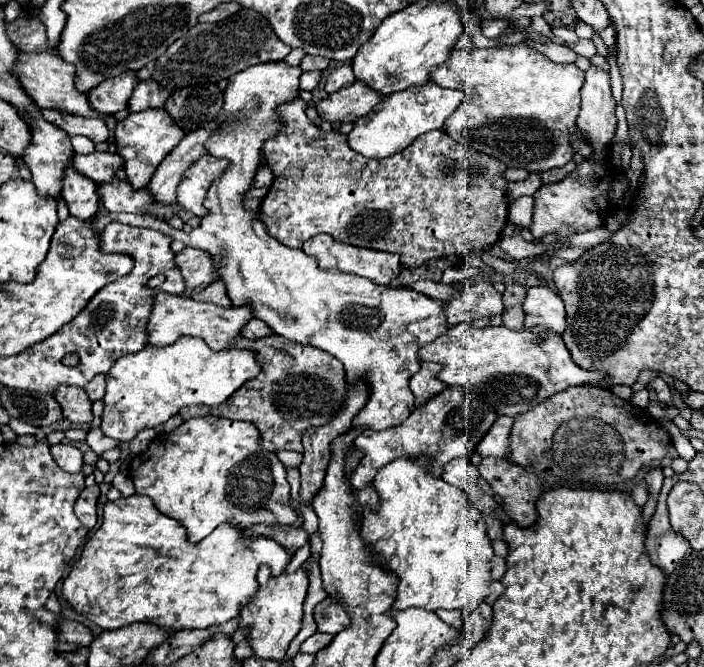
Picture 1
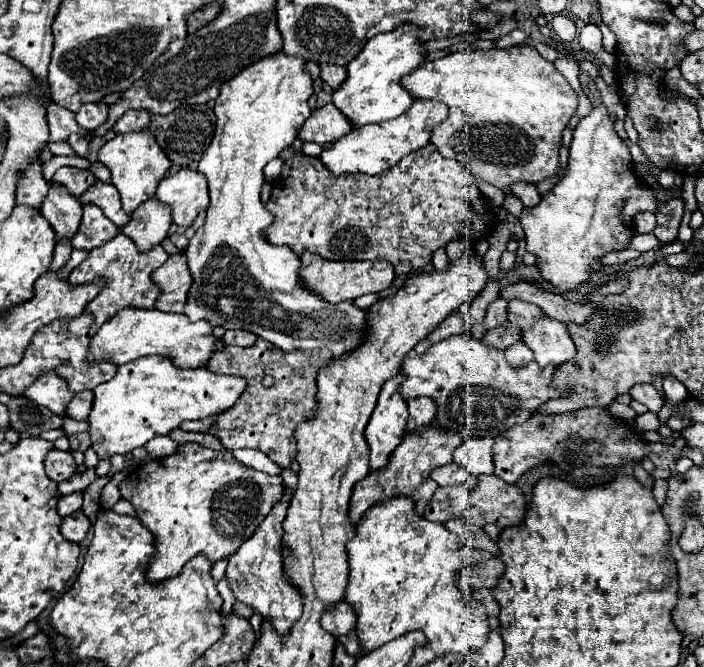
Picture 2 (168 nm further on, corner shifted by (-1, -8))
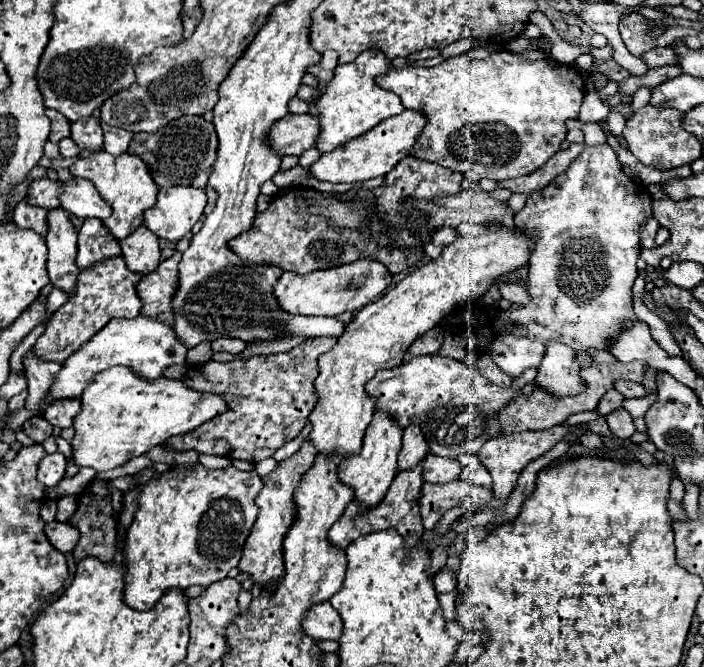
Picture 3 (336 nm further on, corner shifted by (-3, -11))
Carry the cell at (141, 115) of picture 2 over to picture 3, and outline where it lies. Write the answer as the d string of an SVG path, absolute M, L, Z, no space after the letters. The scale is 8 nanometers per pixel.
M103 126L103 134L105 134L105 150L113 156L119 156L121 152L127 150L131 138L133 138L133 132L125 130L125 128L113 128L113 126Z

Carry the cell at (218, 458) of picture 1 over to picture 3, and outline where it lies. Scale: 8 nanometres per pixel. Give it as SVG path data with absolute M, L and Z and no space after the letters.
M201 462L193 466L173 466L165 474L137 486L137 512L127 530L125 544L125 600L135 610L151 610L167 588L189 588L195 584L209 586L223 580L241 558L243 544L255 524L257 504L255 496L261 492L263 482L257 472L239 472L237 468L209 470Z

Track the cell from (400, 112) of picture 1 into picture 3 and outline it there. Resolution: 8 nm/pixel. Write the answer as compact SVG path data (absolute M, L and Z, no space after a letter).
M405 110L399 116L387 118L381 124L377 124L375 128L371 128L369 132L365 132L363 136L345 142L343 146L321 154L321 158L311 166L311 174L317 180L327 180L327 182L363 182L369 178L377 178L377 176L385 176L387 172L391 172L395 168L395 164L399 160L403 160L405 156L411 154L413 144L417 142L419 134L423 132L427 124L427 116L423 112L417 110Z

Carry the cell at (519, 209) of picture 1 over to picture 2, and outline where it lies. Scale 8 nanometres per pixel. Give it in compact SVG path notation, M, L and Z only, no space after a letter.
M517 182L510 187L510 191L521 199L522 203L525 203L527 207L533 207L539 203L539 193L535 184L527 182Z

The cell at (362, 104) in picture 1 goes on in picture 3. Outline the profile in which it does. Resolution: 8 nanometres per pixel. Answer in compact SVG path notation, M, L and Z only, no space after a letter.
M287 114L275 128L271 128L271 144L281 148L283 156L301 156L305 150L317 146L321 134L319 116L313 114Z

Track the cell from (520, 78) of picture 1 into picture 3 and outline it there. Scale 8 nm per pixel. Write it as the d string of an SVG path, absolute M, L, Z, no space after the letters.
M507 50L493 52L485 60L473 60L467 54L461 54L443 60L433 68L393 68L379 78L379 86L395 92L405 108L421 110L423 114L427 114L427 128L423 128L419 140L415 142L415 148L411 152L413 156L441 164L461 174L465 174L467 160L467 170L473 170L481 178L491 178L497 182L527 176L539 170L559 150L561 142L567 136L565 122L579 116L581 100L585 96L583 76L579 70L575 70L575 66L561 64L551 58L531 62Z

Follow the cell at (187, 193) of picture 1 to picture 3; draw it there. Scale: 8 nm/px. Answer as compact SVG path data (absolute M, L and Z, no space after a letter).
M193 186L161 188L157 204L143 214L143 224L165 240L181 240L191 232L207 204L205 190Z

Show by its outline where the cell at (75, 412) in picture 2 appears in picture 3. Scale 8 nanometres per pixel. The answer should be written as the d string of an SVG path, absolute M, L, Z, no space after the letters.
M65 398L65 400L55 400L45 412L43 416L59 428L73 428L73 418L79 414L81 410L81 400L79 398Z

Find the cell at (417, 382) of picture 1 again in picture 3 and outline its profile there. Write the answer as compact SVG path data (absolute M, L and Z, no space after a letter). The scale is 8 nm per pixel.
M419 424L407 426L403 432L403 446L399 452L399 470L415 468L421 462L421 458L425 458L427 454L429 454L429 446L423 438L421 426Z

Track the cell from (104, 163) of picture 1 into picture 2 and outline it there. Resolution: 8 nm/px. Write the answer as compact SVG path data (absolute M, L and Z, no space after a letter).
M61 167L57 169L57 173L53 175L51 183L55 185L65 185L67 191L73 197L79 197L81 193L85 193L85 189L93 183L93 175L87 169L75 169L75 167Z

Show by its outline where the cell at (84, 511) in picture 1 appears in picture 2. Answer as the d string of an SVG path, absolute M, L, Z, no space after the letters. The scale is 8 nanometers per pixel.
M75 511L61 521L61 535L71 543L81 543L87 537L89 527L89 519L81 511Z

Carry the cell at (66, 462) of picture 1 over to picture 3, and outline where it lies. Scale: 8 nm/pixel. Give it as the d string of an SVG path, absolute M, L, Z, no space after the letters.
M61 452L47 454L39 462L39 482L47 484L49 488L55 488L65 478L65 466L67 466L67 458Z

